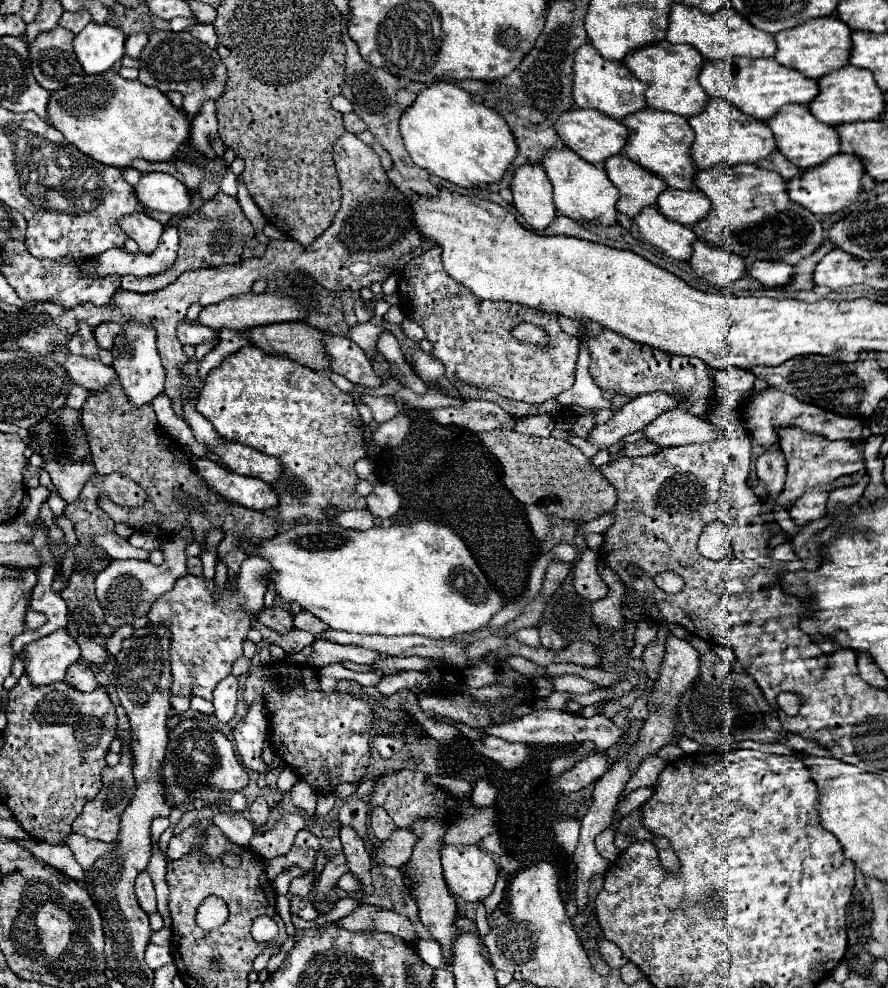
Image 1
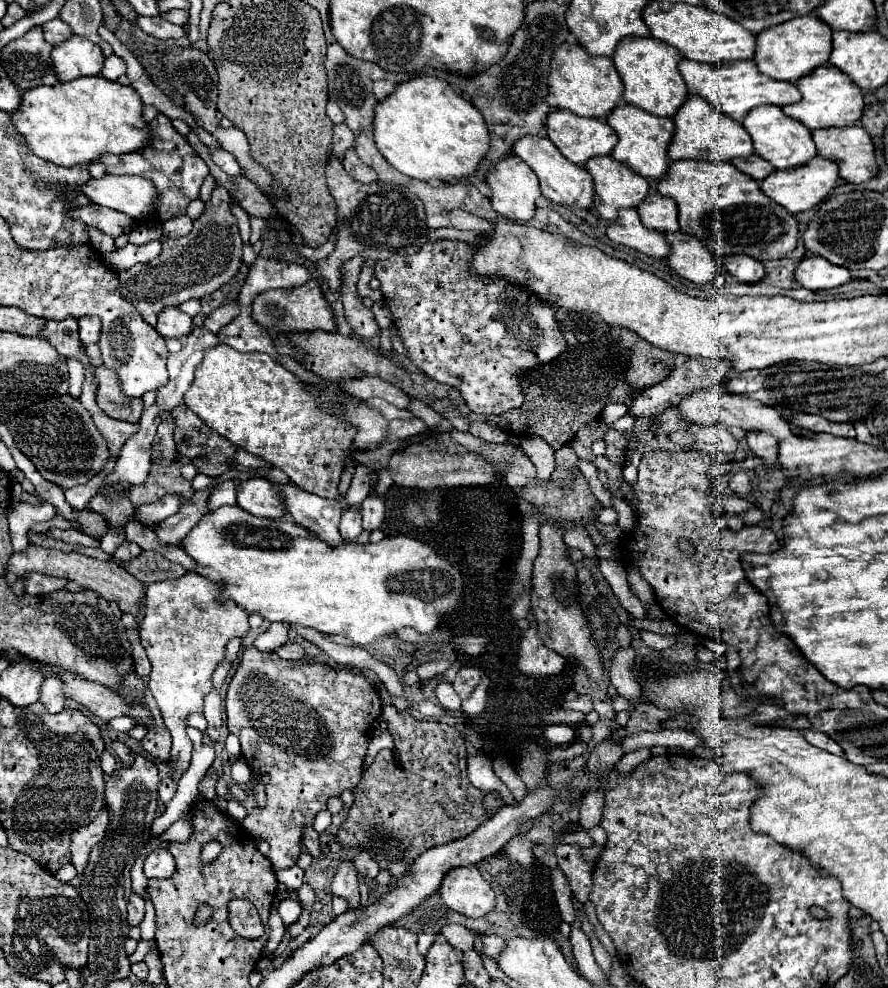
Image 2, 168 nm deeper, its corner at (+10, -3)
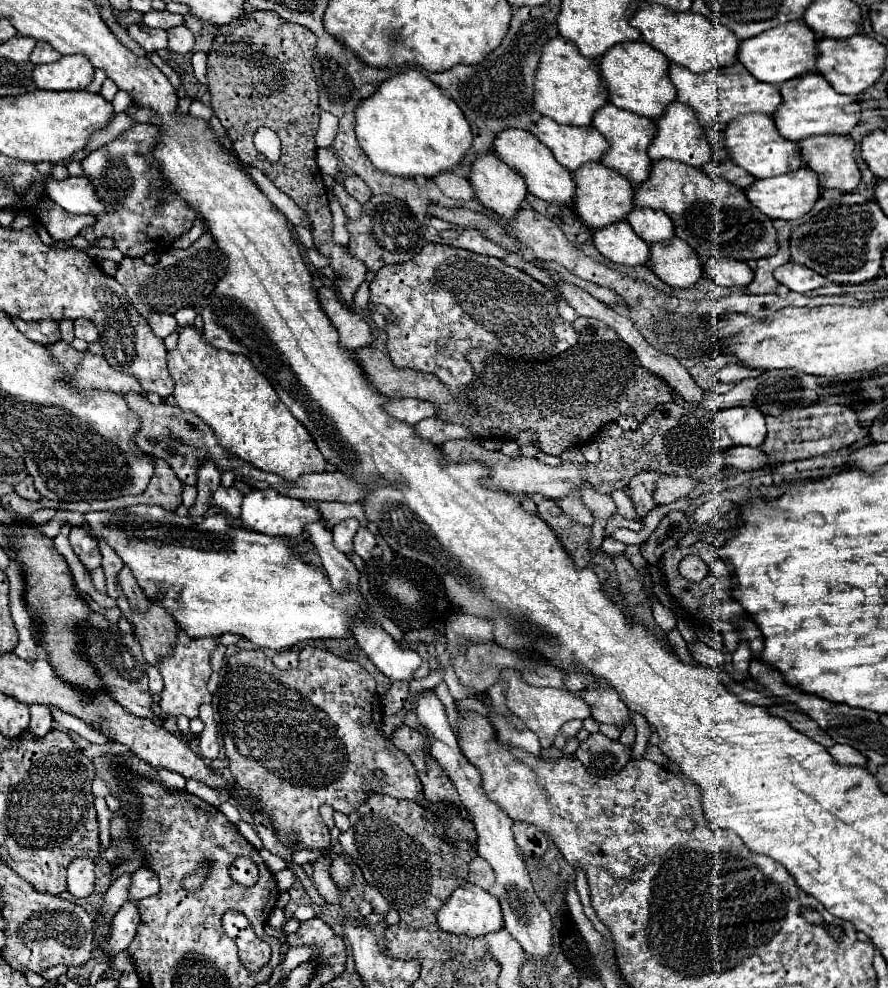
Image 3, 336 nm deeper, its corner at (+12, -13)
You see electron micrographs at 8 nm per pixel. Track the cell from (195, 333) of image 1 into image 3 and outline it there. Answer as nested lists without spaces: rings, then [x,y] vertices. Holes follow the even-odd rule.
[[[161,313],[161,315],[153,315],[153,317],[149,319],[149,325],[151,325],[153,333],[155,333],[157,337],[161,337],[161,339],[165,339],[167,335],[171,335],[173,331],[179,329],[175,317],[173,317],[173,315],[165,315],[165,313]]]

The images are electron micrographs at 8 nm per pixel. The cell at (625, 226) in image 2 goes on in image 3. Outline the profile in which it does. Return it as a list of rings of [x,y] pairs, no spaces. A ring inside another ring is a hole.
[[[617,221],[597,229],[593,241],[603,257],[621,265],[647,265],[651,259],[649,245],[637,237],[627,221]]]

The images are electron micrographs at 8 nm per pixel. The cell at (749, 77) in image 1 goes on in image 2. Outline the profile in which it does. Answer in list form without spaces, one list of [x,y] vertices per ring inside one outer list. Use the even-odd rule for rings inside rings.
[[[683,59],[679,65],[679,71],[687,83],[687,91],[689,95],[699,95],[703,99],[709,101],[709,105],[713,109],[717,109],[719,113],[729,115],[735,121],[743,121],[745,115],[761,105],[761,103],[771,103],[771,105],[789,105],[789,103],[797,103],[797,99],[801,99],[801,93],[797,91],[797,87],[793,83],[785,83],[785,81],[777,81],[771,79],[763,73],[759,73],[755,61],[731,61],[725,65],[703,65],[697,61],[687,61]]]

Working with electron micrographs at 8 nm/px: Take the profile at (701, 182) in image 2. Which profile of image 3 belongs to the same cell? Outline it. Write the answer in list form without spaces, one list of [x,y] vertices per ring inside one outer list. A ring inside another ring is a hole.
[[[655,161],[649,181],[635,187],[635,205],[665,211],[675,225],[675,235],[691,245],[701,259],[725,255],[739,261],[755,261],[773,257],[779,251],[773,221],[751,205],[743,189],[679,161]]]

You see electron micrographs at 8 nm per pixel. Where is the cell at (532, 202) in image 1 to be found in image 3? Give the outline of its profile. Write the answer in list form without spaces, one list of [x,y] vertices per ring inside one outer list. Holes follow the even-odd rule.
[[[493,153],[475,159],[469,181],[483,207],[495,211],[505,221],[513,221],[527,199],[523,177]]]

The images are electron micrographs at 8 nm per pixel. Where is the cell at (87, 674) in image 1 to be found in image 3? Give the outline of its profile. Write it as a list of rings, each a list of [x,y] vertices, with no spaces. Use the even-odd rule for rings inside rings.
[[[33,703],[29,709],[31,709],[29,731],[31,731],[35,737],[43,737],[43,735],[51,729],[51,723],[53,723],[51,711],[49,711],[47,705],[39,705],[39,703]]]

